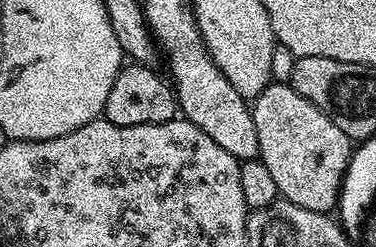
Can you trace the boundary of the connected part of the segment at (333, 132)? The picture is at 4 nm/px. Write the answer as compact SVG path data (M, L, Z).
M273 82L258 98L252 99L251 109L259 144L255 147L261 162L271 171L278 195L299 208L329 214L336 211L341 198L341 182L353 159L354 139L347 136L311 100L299 96L292 85Z

